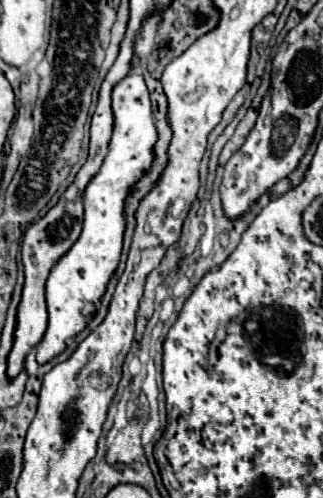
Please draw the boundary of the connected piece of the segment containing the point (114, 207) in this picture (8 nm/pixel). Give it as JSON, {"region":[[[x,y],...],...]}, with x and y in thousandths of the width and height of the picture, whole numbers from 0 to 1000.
{"region":[[[402,149],[353,177],[347,197],[353,221],[353,269],[341,301],[322,317],[310,345],[272,365],[260,406],[260,458],[223,498],[167,530],[142,566],[142,610],[149,610],[149,659],[111,695],[111,727],[142,731],[167,715],[204,703],[204,683],[241,675],[291,627],[310,618],[310,598],[328,586],[334,562],[365,538],[378,478],[390,462],[390,398],[402,378],[464,341],[477,325],[477,289],[489,265],[464,217],[464,189],[433,149]]]}

